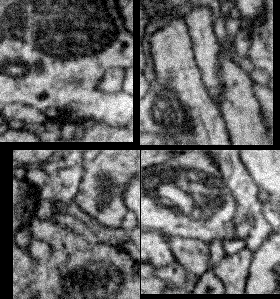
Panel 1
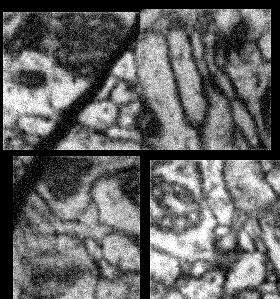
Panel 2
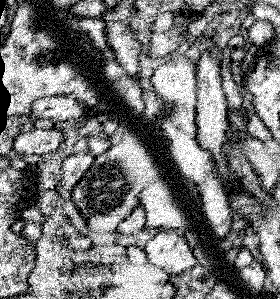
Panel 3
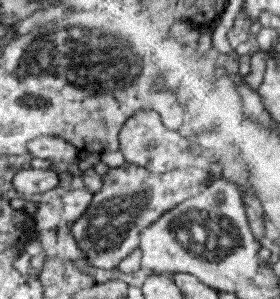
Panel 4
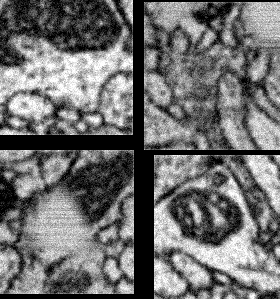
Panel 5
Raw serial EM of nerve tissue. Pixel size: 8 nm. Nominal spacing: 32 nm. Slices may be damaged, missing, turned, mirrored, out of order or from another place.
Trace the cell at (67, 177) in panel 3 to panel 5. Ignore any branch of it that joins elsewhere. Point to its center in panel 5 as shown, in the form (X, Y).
(55, 166)

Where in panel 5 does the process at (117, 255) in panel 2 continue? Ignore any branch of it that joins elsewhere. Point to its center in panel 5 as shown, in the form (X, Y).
(159, 275)

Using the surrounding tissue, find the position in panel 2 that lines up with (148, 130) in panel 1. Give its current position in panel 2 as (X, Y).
(129, 137)

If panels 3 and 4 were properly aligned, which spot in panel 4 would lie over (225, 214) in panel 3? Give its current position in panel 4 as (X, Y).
(262, 222)

